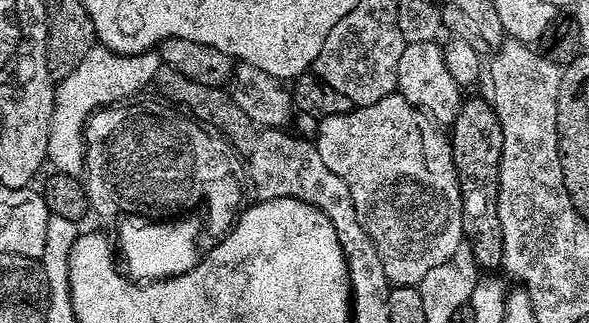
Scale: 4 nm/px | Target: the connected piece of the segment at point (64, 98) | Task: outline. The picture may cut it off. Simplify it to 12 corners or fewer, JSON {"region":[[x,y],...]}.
{"region":[[93,46],[56,84],[50,164],[85,170],[85,123],[157,78],[156,50]]}

